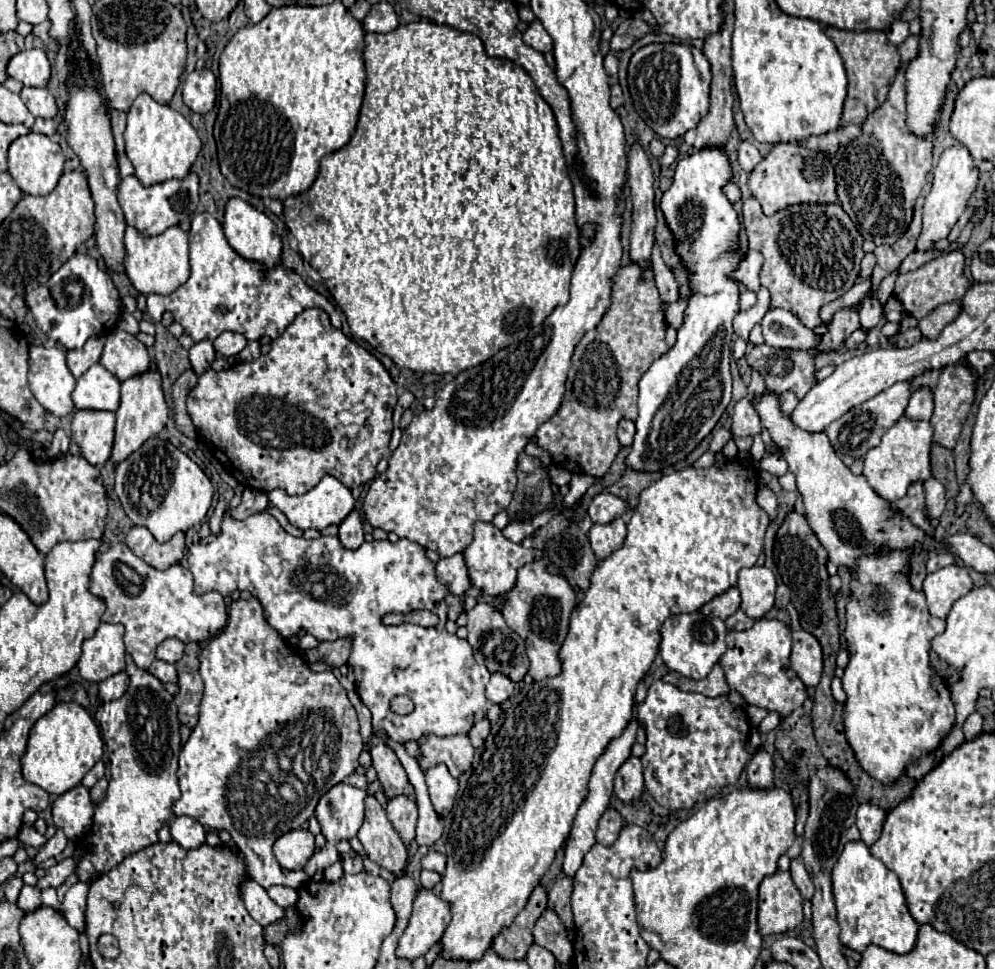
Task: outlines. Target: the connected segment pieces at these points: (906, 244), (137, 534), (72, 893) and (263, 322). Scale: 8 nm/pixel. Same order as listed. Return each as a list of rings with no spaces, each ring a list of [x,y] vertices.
[[[930,184],[924,186],[924,190],[922,190],[922,194],[920,194],[920,198],[918,198],[918,202],[916,202],[916,206],[914,206],[914,220],[912,220],[908,232],[904,234],[904,238],[900,238],[900,242],[896,242],[896,244],[892,244],[892,246],[878,246],[878,248],[874,250],[876,266],[874,266],[874,272],[872,272],[872,278],[870,278],[870,280],[872,280],[872,288],[870,288],[870,292],[866,294],[866,298],[868,298],[868,296],[874,296],[876,290],[878,290],[878,284],[880,284],[890,272],[894,272],[894,270],[900,266],[900,262],[902,262],[910,252],[916,250],[916,238],[918,238],[920,226],[922,226],[922,204],[924,204],[924,196],[926,196],[928,192],[930,192]]]
[[[134,526],[126,536],[126,546],[156,570],[166,570],[168,566],[178,564],[186,550],[184,542],[184,532],[178,532],[168,542],[160,544],[144,526]]]
[[[76,882],[64,896],[60,904],[60,912],[66,918],[66,922],[76,928],[78,932],[84,932],[86,922],[84,922],[84,910],[86,910],[86,894],[88,894],[86,882]]]
[[[208,212],[196,214],[188,232],[190,238],[190,278],[172,294],[148,294],[148,316],[160,322],[168,310],[174,322],[182,324],[184,334],[194,342],[216,340],[224,330],[238,332],[246,340],[260,340],[264,336],[279,336],[282,330],[306,308],[324,308],[332,324],[340,328],[340,312],[322,294],[312,290],[300,274],[284,268],[282,264],[264,270],[260,262],[242,258],[226,240],[222,224]]]

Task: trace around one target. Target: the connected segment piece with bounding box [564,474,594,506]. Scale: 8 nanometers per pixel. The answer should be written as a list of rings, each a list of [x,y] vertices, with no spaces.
[[[580,474],[580,478],[572,478],[570,492],[564,496],[564,506],[574,506],[592,484],[594,484],[594,478],[584,476],[584,474]]]

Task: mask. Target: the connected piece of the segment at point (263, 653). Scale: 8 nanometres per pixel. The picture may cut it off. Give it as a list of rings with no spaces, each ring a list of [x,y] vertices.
[[[240,598],[230,604],[226,628],[208,640],[200,652],[200,676],[204,680],[200,720],[178,757],[182,798],[174,802],[174,816],[192,816],[214,832],[228,830],[246,856],[248,876],[260,886],[282,884],[298,889],[309,877],[303,869],[288,876],[278,864],[272,844],[284,832],[300,828],[314,814],[320,796],[358,768],[358,754],[364,744],[356,710],[332,672],[312,672],[300,652],[266,622],[258,598]]]

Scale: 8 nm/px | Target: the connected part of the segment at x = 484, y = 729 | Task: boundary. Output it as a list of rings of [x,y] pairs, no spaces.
[[[488,718],[476,722],[476,724],[472,726],[472,730],[468,732],[468,738],[470,738],[472,746],[476,749],[484,747],[488,732],[490,732],[490,722],[488,722]]]

